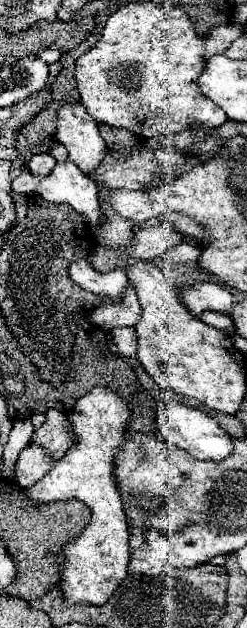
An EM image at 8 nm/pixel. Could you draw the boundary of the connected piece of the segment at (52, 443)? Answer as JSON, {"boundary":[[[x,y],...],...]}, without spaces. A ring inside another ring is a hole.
{"boundary":[[[50,409],[46,413],[46,423],[40,429],[36,429],[32,435],[34,441],[38,441],[40,445],[44,445],[52,451],[54,459],[62,459],[64,453],[72,447],[72,441],[68,437],[64,421],[66,421],[66,415],[62,415],[56,409]]]}

